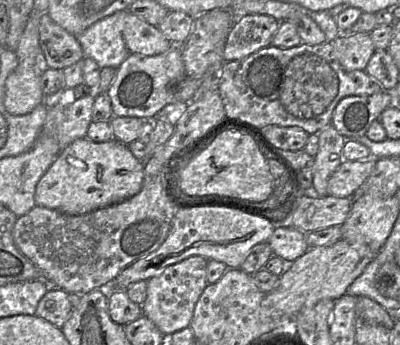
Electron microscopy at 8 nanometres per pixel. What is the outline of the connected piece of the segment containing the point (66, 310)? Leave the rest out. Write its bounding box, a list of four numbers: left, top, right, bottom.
[35,288,72,329]

